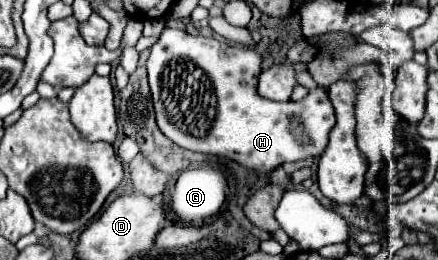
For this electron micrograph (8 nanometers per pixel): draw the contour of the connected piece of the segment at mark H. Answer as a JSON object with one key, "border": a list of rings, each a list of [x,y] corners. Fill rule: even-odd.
{"border":[[[165,27],[159,41],[151,47],[151,55],[147,61],[149,71],[149,85],[151,85],[151,99],[155,107],[155,119],[165,137],[177,143],[181,149],[203,153],[203,155],[217,155],[231,159],[245,169],[267,175],[275,171],[279,165],[287,161],[303,161],[309,155],[321,155],[329,143],[329,131],[333,129],[335,115],[333,105],[329,103],[329,95],[323,87],[313,87],[301,101],[287,101],[275,103],[259,97],[257,93],[257,77],[261,73],[261,55],[255,47],[239,47],[239,45],[225,45],[211,37],[191,37],[183,29]],[[297,115],[307,125],[307,133],[311,135],[313,143],[301,147],[291,137],[289,121]]]}

